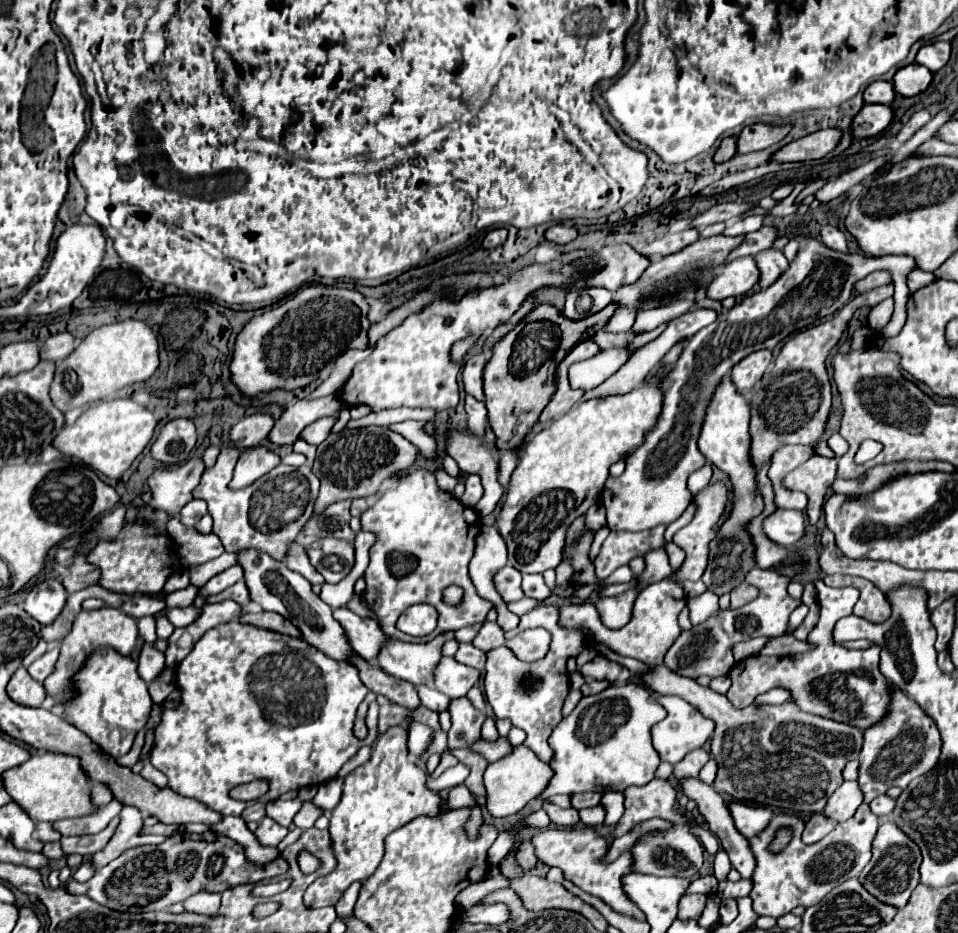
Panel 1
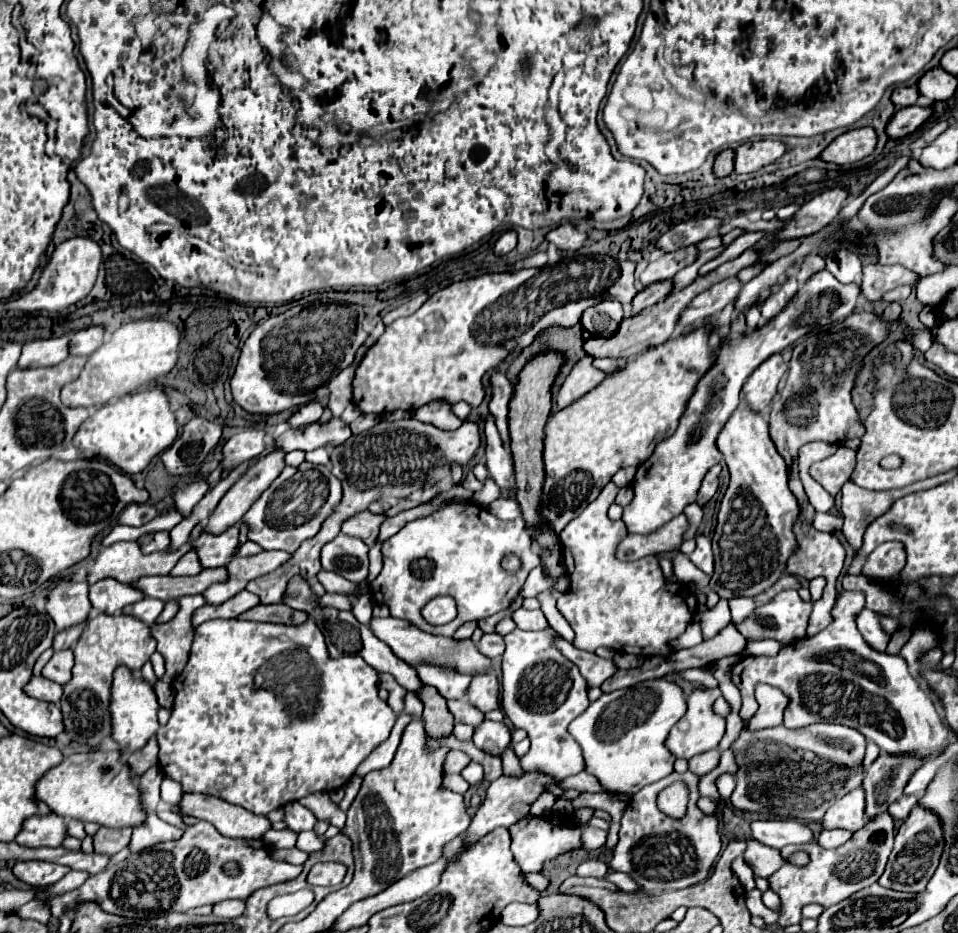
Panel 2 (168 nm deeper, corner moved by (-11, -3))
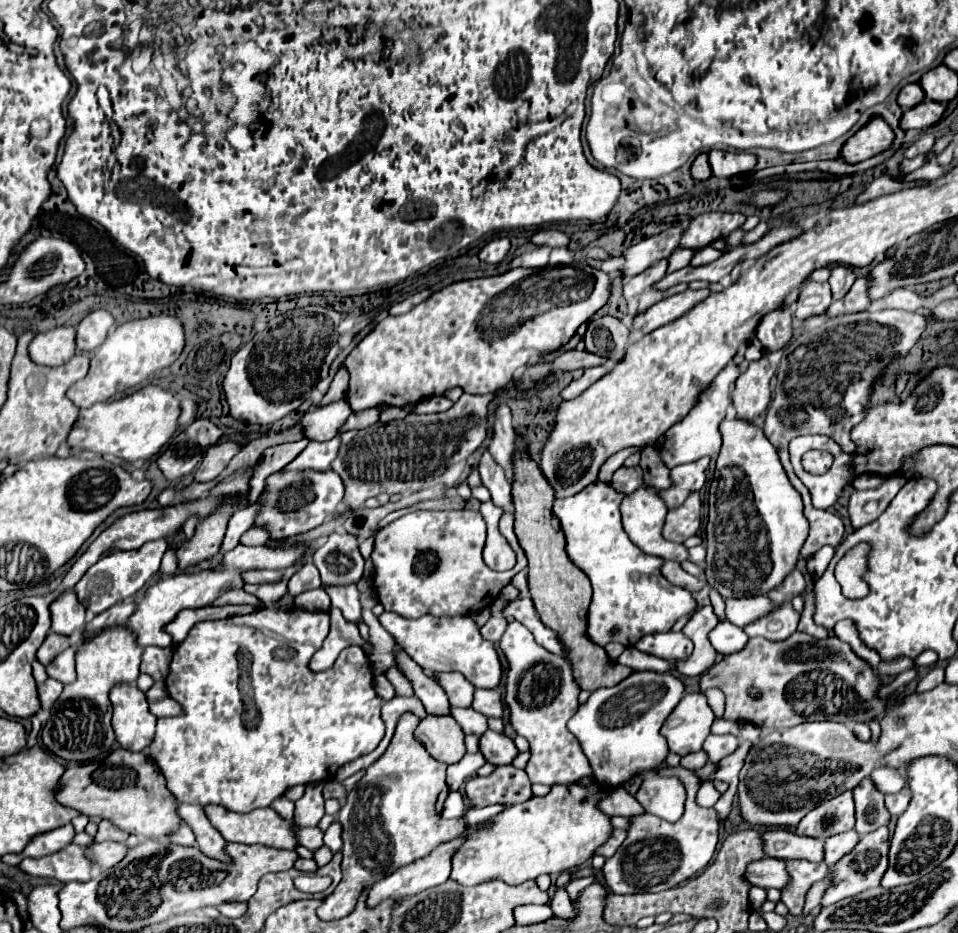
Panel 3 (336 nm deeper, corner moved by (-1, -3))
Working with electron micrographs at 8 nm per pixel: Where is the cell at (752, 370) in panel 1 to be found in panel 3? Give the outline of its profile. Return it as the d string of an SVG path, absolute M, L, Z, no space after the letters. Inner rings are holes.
M763 356L761 360L751 362L749 368L737 378L733 390L733 406L737 410L737 418L753 422L767 408L771 400L771 376L773 368Z

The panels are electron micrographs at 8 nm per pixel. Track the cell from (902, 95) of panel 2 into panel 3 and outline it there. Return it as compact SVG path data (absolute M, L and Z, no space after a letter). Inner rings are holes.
M907 84L905 88L901 88L897 102L899 102L899 106L903 110L909 110L909 108L921 104L923 98L925 98L925 92L923 92L923 88L919 84Z

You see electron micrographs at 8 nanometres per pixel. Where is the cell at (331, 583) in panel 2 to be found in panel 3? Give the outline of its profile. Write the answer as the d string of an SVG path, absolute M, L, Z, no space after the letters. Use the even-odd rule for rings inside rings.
M347 584L345 588L325 588L331 596L331 604L343 612L349 622L361 620L361 602L359 590L355 584Z

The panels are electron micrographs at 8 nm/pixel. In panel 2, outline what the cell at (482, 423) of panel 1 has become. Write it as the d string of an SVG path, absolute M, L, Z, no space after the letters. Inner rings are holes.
M491 414L485 418L485 442L487 442L485 456L487 456L489 476L495 480L495 484L499 488L511 486L513 460L511 460L511 454L503 446L503 440L497 432L497 426L495 426L495 420Z

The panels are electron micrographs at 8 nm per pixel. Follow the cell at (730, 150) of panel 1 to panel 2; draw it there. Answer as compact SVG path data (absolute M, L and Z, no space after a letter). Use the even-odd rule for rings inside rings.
M723 150L723 152L719 152L719 156L717 156L717 160L715 160L715 166L713 166L715 176L723 178L723 176L733 174L733 164L735 164L735 152L733 152L733 150Z

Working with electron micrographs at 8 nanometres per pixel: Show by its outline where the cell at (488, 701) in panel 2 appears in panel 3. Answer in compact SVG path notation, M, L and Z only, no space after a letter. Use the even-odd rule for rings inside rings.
M479 688L477 696L473 700L473 708L489 718L503 718L503 712L505 712L499 690L481 690Z

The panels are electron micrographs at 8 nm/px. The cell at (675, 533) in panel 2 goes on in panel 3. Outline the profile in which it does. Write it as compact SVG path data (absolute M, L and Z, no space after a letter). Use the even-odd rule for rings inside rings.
M691 492L689 500L679 510L667 514L663 536L671 542L685 542L701 526L701 500L699 492Z

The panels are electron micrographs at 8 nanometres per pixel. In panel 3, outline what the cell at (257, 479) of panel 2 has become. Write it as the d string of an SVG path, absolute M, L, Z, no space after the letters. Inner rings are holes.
M223 508L221 512L215 512L209 516L209 520L201 520L197 524L195 536L191 540L185 540L177 550L177 570L185 570L189 566L197 566L203 560L213 558L221 550L221 542L227 530L227 522L233 516L233 508Z

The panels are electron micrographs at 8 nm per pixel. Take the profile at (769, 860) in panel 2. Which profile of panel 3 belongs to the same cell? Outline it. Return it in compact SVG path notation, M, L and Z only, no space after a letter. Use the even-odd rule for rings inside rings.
M765 858L765 860L759 860L757 864L751 864L749 872L745 876L753 886L761 886L761 888L781 890L791 882L791 876L785 868L785 862L773 860L773 858Z

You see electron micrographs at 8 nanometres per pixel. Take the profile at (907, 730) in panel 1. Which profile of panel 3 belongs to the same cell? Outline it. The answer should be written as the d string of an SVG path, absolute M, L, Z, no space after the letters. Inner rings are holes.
M865 778L855 790L855 808L857 808L857 824L855 830L859 834L869 834L881 826L889 824L889 812L883 804L883 794L877 792L875 784Z

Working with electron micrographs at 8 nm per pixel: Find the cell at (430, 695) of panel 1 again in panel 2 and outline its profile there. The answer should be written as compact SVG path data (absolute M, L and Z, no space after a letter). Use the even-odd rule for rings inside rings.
M447 700L447 708L455 716L455 722L465 722L465 724L475 726L485 718L483 712L479 712L473 704L465 700Z

